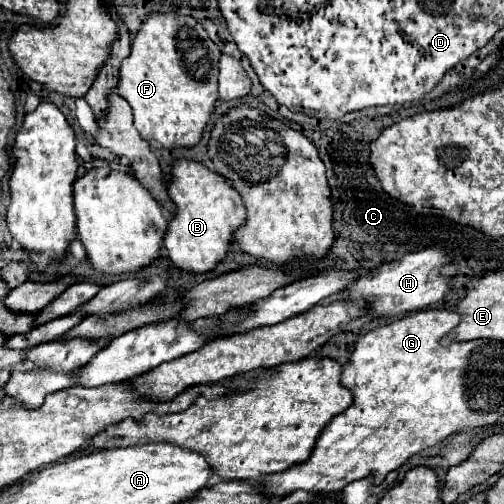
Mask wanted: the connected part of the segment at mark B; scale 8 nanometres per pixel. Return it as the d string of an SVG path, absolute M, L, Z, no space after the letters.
M186 158L172 164L168 194L176 204L176 212L168 220L168 230L164 236L164 248L168 250L170 260L174 266L190 272L212 270L226 256L234 228L246 218L240 194L220 174L212 172L202 162Z

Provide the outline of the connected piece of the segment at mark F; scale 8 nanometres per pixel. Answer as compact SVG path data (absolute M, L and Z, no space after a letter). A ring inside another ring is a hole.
M154 12L144 18L140 30L134 34L130 56L120 64L116 92L132 106L134 126L148 144L156 148L198 144L210 112L214 110L214 102L218 100L218 58L220 48L208 38L208 32L196 18L178 12Z

